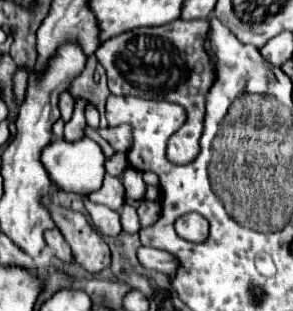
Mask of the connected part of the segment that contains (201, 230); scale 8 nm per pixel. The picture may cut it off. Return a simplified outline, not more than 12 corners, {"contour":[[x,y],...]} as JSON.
{"contour":[[185,214],[175,230],[189,242],[205,242],[209,222],[199,214]]}

